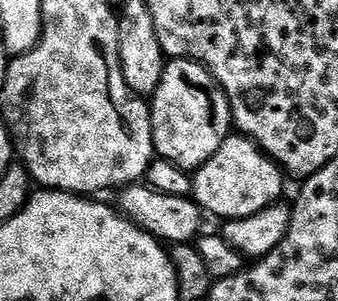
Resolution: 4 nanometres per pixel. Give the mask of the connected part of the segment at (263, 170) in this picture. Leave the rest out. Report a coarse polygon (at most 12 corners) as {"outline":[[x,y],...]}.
{"outline":[[230,135],[195,170],[209,214],[249,217],[281,200],[286,173]]}

